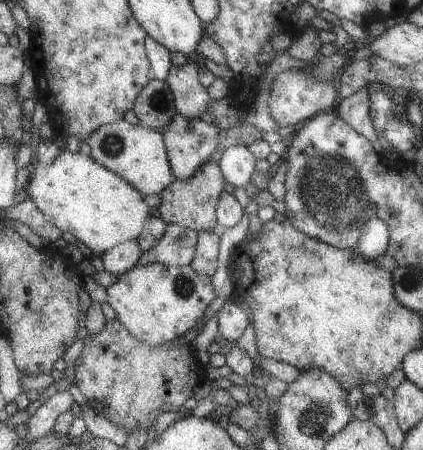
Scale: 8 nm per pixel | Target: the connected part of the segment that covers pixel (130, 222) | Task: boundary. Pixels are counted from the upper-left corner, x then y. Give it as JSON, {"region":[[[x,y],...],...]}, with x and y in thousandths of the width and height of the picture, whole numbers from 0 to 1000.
{"region":[[[151,331],[123,364],[109,369],[80,353],[69,376],[80,387],[59,416],[64,442],[80,451],[118,498],[147,518],[184,529],[222,564],[236,569],[267,553],[270,542],[324,533],[333,524],[355,476],[338,431],[220,349]]]}

